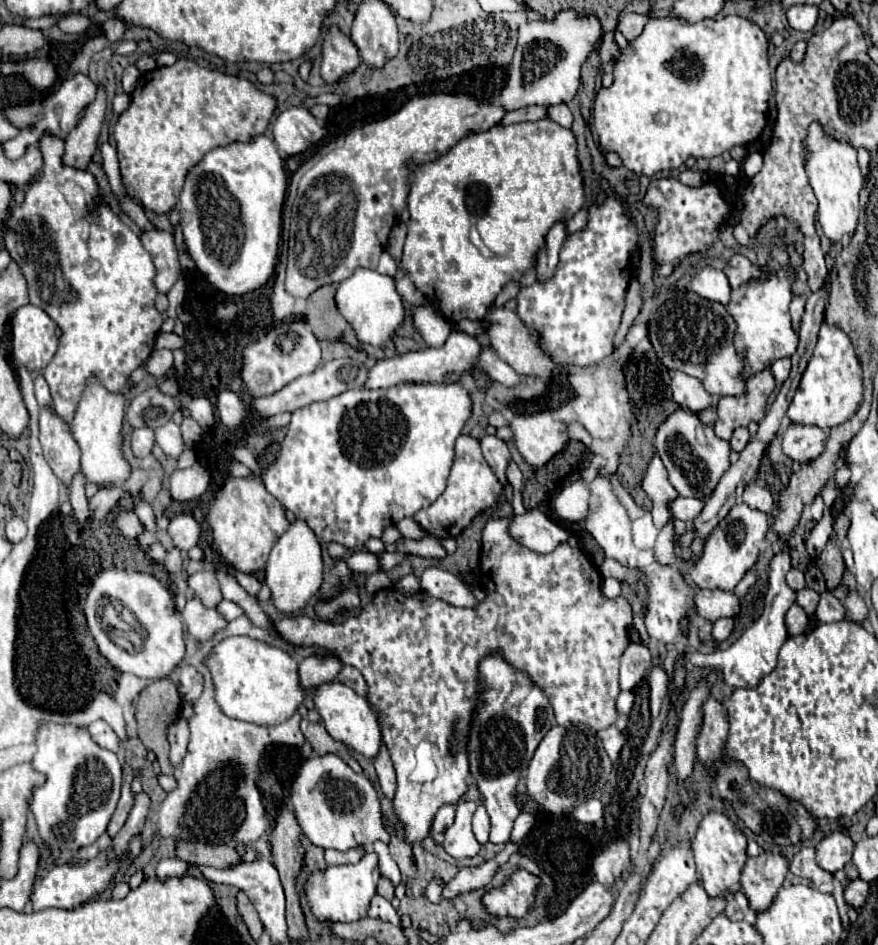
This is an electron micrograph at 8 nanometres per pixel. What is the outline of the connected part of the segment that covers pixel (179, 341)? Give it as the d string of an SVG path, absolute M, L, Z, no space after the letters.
M171 332L171 334L159 334L157 344L161 344L163 348L169 348L169 350L175 350L175 348L183 348L185 340L181 336L177 336L175 332Z

